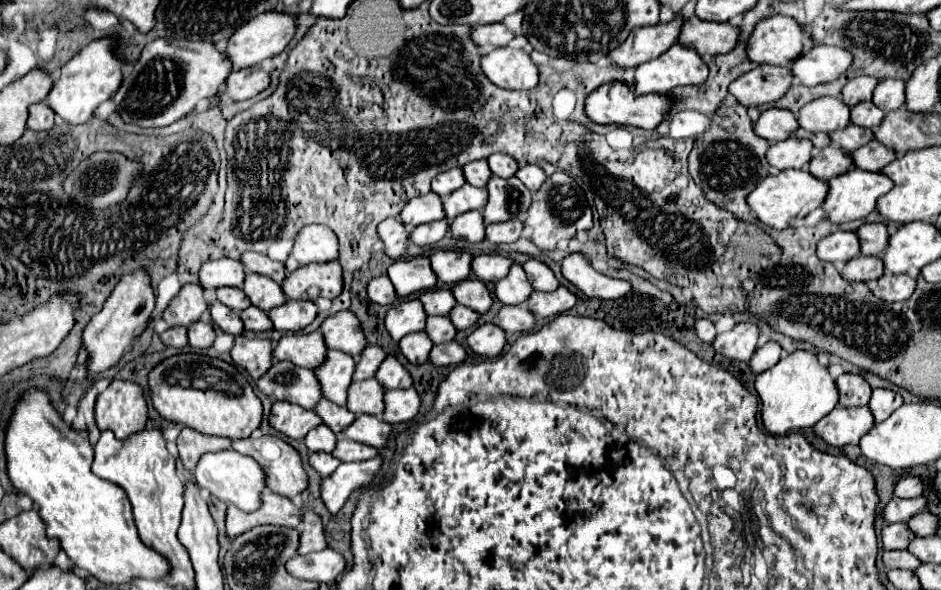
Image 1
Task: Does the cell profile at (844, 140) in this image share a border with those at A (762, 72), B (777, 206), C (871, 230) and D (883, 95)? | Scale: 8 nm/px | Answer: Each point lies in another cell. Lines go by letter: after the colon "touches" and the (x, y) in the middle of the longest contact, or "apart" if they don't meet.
A: apart
B: apart
C: apart
D: apart

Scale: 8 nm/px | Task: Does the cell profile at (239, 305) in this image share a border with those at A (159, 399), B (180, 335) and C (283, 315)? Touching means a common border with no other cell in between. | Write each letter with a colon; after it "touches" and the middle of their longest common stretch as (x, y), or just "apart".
A: apart
B: apart
C: apart

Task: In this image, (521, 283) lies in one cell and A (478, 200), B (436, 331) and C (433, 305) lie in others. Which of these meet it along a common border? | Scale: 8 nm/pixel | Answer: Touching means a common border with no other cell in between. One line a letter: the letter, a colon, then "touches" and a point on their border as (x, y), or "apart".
A: apart
B: apart
C: apart

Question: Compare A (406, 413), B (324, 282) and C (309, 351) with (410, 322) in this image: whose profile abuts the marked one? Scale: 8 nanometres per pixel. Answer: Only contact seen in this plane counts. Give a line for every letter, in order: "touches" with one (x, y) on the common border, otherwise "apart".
A: apart
B: apart
C: apart

